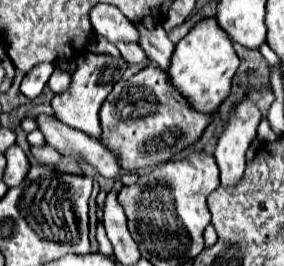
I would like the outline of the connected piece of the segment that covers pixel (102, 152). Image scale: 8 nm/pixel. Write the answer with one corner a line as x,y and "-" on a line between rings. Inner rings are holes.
39,114
35,118
37,128
43,132
47,144
59,150
63,156
71,156
73,160
83,160
97,168
105,178
117,178
121,172
119,156
109,150
103,142
89,138
87,134
69,128
67,124
59,122
55,116

